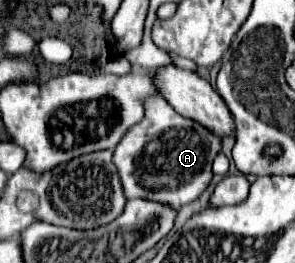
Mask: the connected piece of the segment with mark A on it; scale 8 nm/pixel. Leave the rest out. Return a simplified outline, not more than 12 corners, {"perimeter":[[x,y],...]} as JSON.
{"perimeter":[[145,100],[115,148],[127,198],[181,208],[213,178],[213,132]]}

